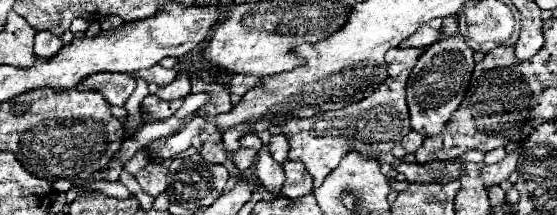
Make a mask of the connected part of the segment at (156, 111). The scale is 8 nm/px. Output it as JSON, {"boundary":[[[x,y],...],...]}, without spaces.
{"boundary":[[[146,96],[140,104],[140,118],[142,118],[142,124],[146,124],[144,120],[144,114],[150,116],[150,120],[162,120],[162,118],[168,118],[172,116],[178,108],[180,108],[182,100],[176,102],[176,104],[168,104],[164,100],[160,100],[158,96]]]}

